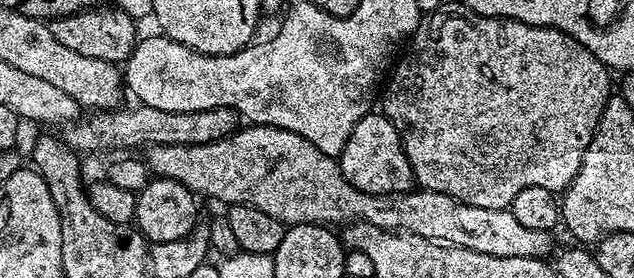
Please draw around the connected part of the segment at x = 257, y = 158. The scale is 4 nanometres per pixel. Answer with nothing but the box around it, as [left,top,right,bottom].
[143,124,554,260]

